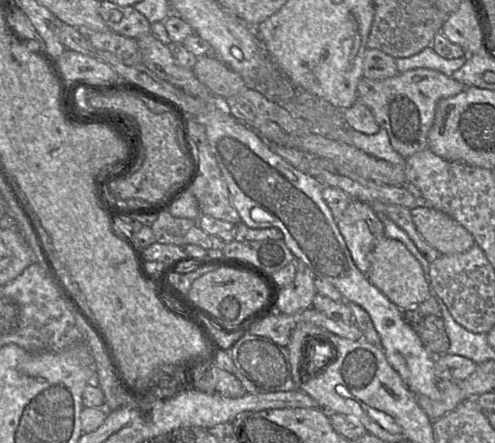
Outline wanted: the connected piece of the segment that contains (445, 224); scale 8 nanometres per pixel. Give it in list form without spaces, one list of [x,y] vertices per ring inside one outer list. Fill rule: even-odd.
[[[433,207],[412,208],[411,216],[419,234],[440,255],[464,253],[476,244],[460,223]]]

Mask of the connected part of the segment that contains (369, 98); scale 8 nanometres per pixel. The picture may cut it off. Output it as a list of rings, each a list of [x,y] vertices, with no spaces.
[[[417,68],[383,80],[362,77],[357,92],[359,100],[370,109],[377,124],[387,132],[392,148],[406,160],[428,148],[427,135],[434,122],[437,102],[454,97],[466,88],[439,71]]]

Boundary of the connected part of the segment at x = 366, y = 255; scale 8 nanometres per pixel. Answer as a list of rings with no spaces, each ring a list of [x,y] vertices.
[[[351,200],[337,227],[356,267],[367,276],[370,257],[376,244],[384,238],[384,227],[370,204]]]

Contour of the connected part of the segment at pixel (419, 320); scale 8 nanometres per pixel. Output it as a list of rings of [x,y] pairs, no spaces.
[[[434,295],[402,312],[406,323],[416,332],[431,355],[437,357],[448,352],[450,341],[440,305]]]

